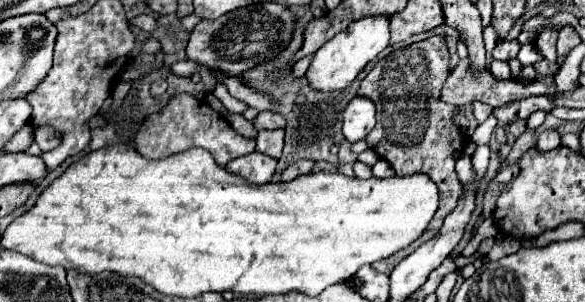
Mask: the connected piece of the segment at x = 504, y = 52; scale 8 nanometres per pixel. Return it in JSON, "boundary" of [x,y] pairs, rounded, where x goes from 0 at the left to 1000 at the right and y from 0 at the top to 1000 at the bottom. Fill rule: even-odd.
{"boundary":[[[853,132],[853,139],[846,146],[846,159],[843,159],[839,179],[843,179],[843,192],[850,192],[850,199],[870,199],[870,192],[880,192],[880,185],[884,185],[887,159],[891,159],[887,132]]]}

